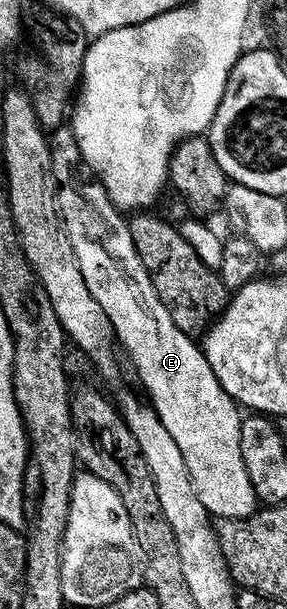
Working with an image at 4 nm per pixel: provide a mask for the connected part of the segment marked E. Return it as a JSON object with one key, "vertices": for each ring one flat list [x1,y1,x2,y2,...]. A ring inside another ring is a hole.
{"vertices":[[69,125,59,126,49,135,48,141,58,195,58,212,62,215,62,225,68,232,68,240,72,240,72,252,76,252,76,264,80,264,80,276,84,276,84,284,88,284,92,300,96,300,96,304,104,308,104,316,108,316,112,324,117,345,126,349,127,356,138,369,138,378,146,388,145,397,149,405,154,407,164,428,168,428,168,436,176,440,176,448,180,448,184,464,188,464,188,476,192,476,196,496,200,496,200,504,204,504,206,513,215,519,246,518,254,513,256,499,240,452,240,424,243,415,238,403,230,399,220,380,216,380,201,345,178,327,176,320,172,320,168,308,160,300,136,252,136,244,132,244,130,224,123,211,114,205,101,182,81,182,74,175,78,166,83,165,83,161,82,153,76,144,76,136,71,132]]}

